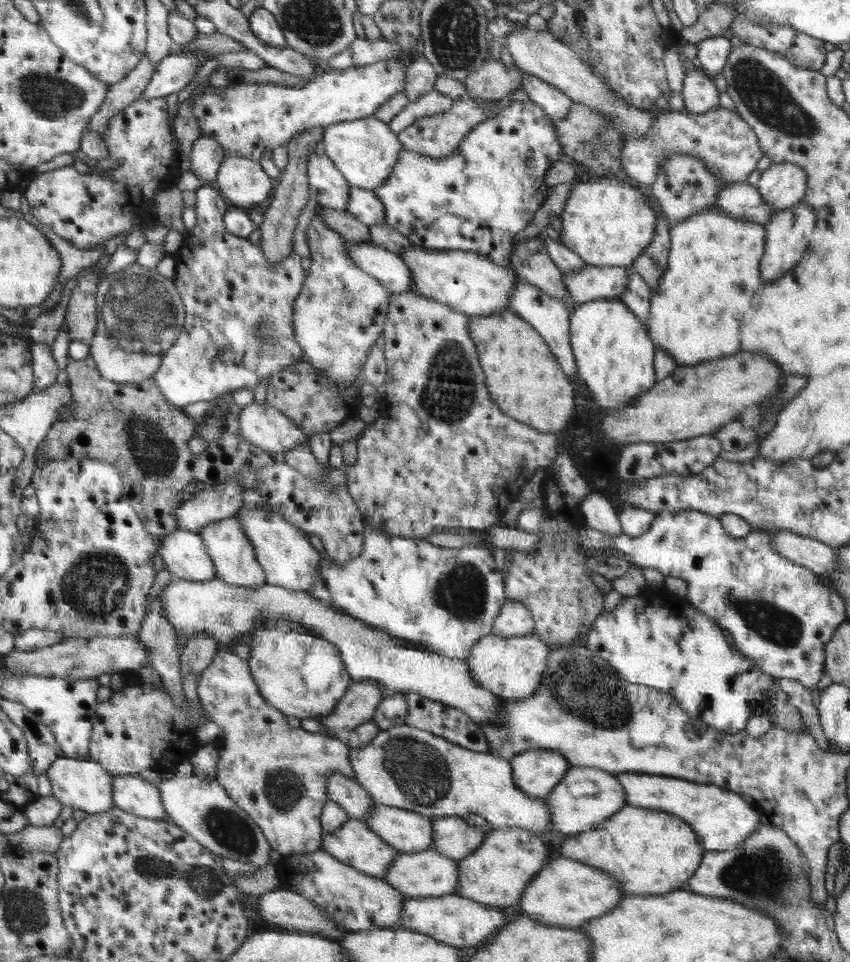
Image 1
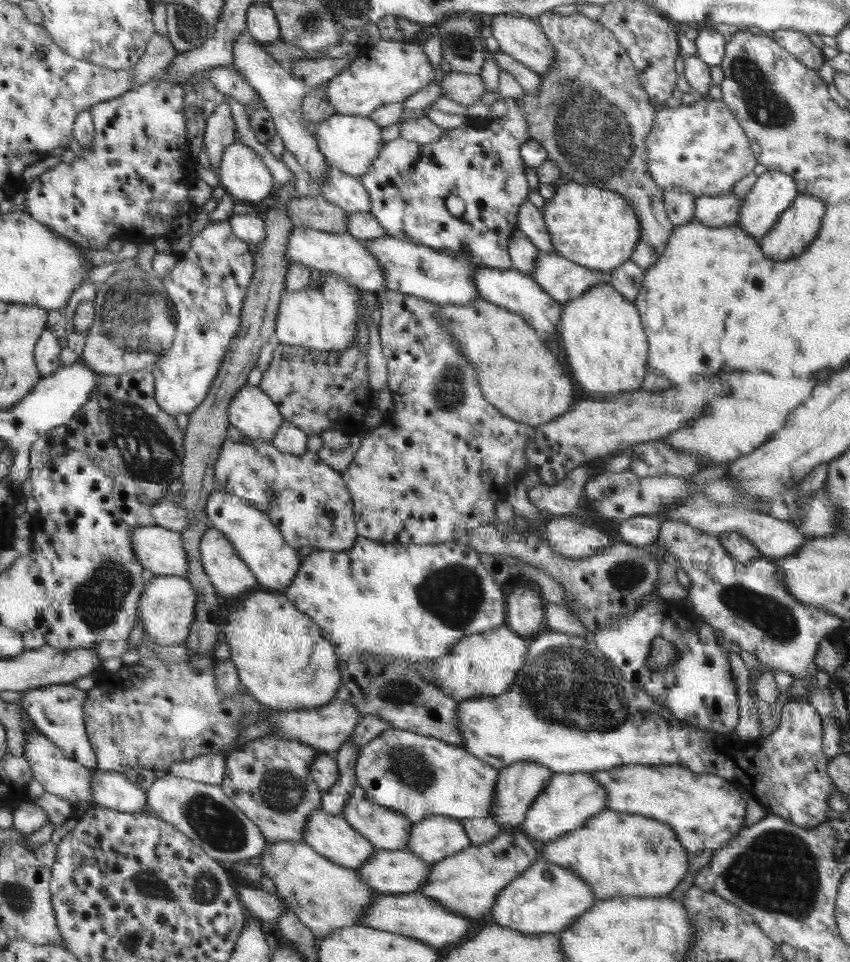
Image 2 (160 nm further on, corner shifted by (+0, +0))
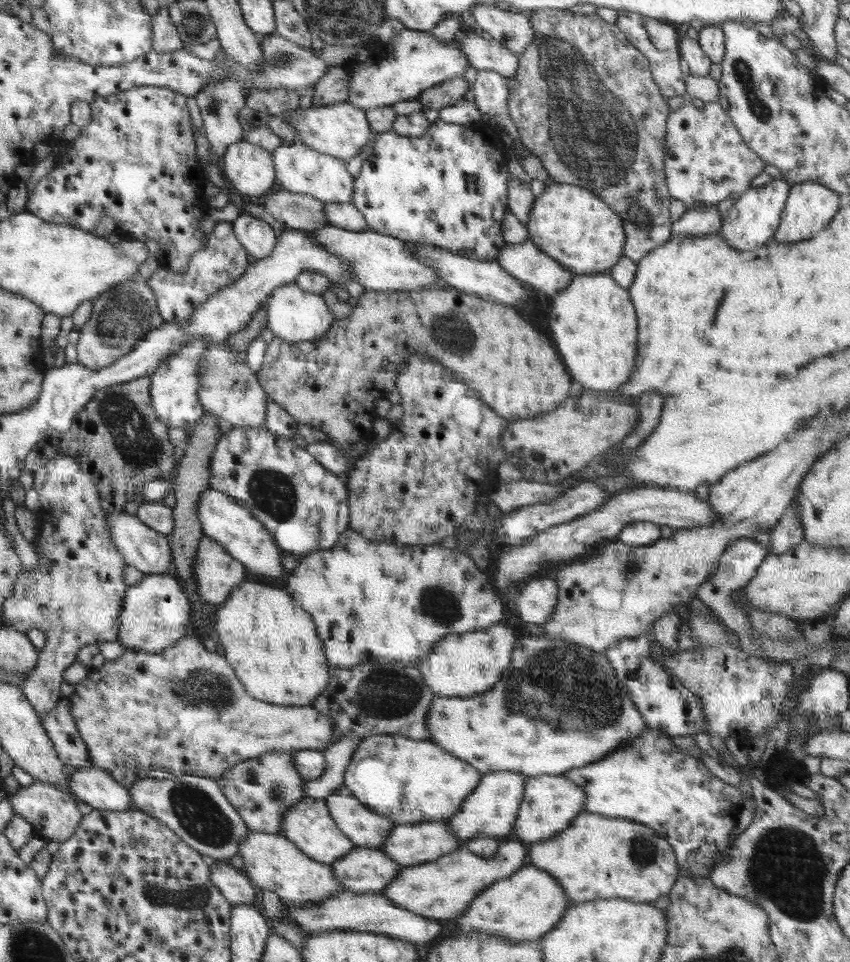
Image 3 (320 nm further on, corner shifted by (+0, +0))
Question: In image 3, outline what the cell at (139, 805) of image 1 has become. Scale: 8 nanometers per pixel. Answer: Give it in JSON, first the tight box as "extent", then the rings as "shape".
{"extent":[68,767,133,811],"shape":[[[100,767],[73,771],[68,783],[71,794],[94,809],[125,811],[133,808],[128,787]]]}

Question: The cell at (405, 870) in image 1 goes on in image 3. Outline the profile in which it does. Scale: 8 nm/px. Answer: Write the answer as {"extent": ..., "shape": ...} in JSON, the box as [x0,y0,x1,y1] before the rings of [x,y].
{"extent":[330,846,405,894],"shape":[[[358,846],[330,865],[344,890],[354,894],[378,893],[392,884],[405,868],[380,848]]]}

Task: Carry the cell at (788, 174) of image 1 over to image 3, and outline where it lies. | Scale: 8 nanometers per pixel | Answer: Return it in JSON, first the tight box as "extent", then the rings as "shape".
{"extent":[719,178,792,251],"shape":[[[773,178],[764,187],[751,187],[742,194],[732,205],[728,216],[723,218],[719,234],[729,240],[730,246],[740,251],[749,251],[765,245],[776,237],[778,225],[781,224],[785,202],[792,192],[792,185],[788,181]]]}

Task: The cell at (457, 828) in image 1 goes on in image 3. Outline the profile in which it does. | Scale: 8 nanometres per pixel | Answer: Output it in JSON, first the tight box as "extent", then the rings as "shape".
{"extent":[380,820,460,867],"shape":[[[445,820],[396,825],[388,840],[380,846],[386,854],[392,855],[397,863],[404,867],[422,865],[447,854],[453,853],[460,846],[460,839],[452,833],[452,829]]]}

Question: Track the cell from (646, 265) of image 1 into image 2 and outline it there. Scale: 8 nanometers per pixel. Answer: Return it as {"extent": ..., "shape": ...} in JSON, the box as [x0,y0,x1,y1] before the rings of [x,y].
{"extent":[516,11,674,271],"shape":[[[550,11],[539,15],[538,22],[541,30],[549,36],[550,43],[556,47],[557,61],[548,73],[538,74],[541,80],[538,94],[525,93],[522,98],[516,99],[516,103],[522,106],[522,111],[528,114],[529,137],[539,142],[546,149],[547,158],[558,165],[561,182],[572,181],[617,191],[628,199],[638,214],[642,214],[642,226],[646,226],[646,234],[642,234],[642,246],[634,250],[634,258],[630,257],[629,260],[644,271],[650,269],[662,258],[674,230],[666,218],[668,208],[665,206],[664,191],[654,182],[649,171],[649,153],[645,140],[656,124],[656,110],[652,106],[652,100],[645,92],[629,51],[614,38],[606,26],[579,12],[562,16]]]}

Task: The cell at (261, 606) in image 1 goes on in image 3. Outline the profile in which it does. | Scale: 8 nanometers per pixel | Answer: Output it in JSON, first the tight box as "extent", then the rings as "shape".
{"extent":[118,574,192,652],"shape":[[[169,574],[145,575],[124,598],[118,642],[128,651],[161,652],[189,635],[192,618],[192,604],[176,578]]]}

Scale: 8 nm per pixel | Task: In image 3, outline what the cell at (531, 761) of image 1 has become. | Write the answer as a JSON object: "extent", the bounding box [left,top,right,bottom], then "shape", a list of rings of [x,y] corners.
{"extent":[445,771,529,848],"shape":[[[498,771],[483,776],[470,798],[462,804],[462,810],[454,817],[445,820],[452,829],[452,833],[460,839],[460,846],[463,848],[465,842],[478,836],[494,836],[504,838],[508,836],[517,820],[520,802],[524,800],[526,782],[529,776],[518,772]]]}

